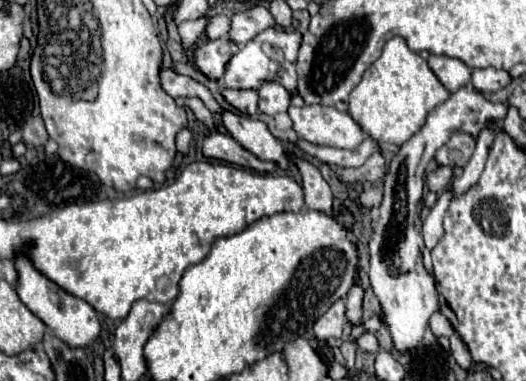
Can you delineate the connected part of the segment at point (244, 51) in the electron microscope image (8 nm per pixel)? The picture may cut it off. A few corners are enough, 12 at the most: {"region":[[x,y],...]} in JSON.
{"region":[[266,28],[226,64],[226,88],[296,90],[302,34]]}

